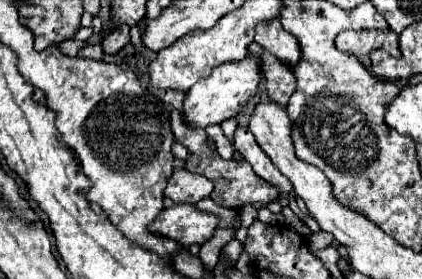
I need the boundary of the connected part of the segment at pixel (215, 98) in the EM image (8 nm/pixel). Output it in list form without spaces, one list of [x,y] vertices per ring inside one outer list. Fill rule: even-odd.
[[[248,54],[242,60],[230,62],[230,64],[222,64],[218,68],[214,68],[214,72],[200,80],[198,84],[194,84],[184,98],[184,120],[192,126],[198,128],[206,128],[208,124],[220,124],[236,114],[240,114],[240,110],[248,104],[248,100],[256,94],[256,88],[260,84],[260,72],[262,70],[262,58],[260,54]]]

